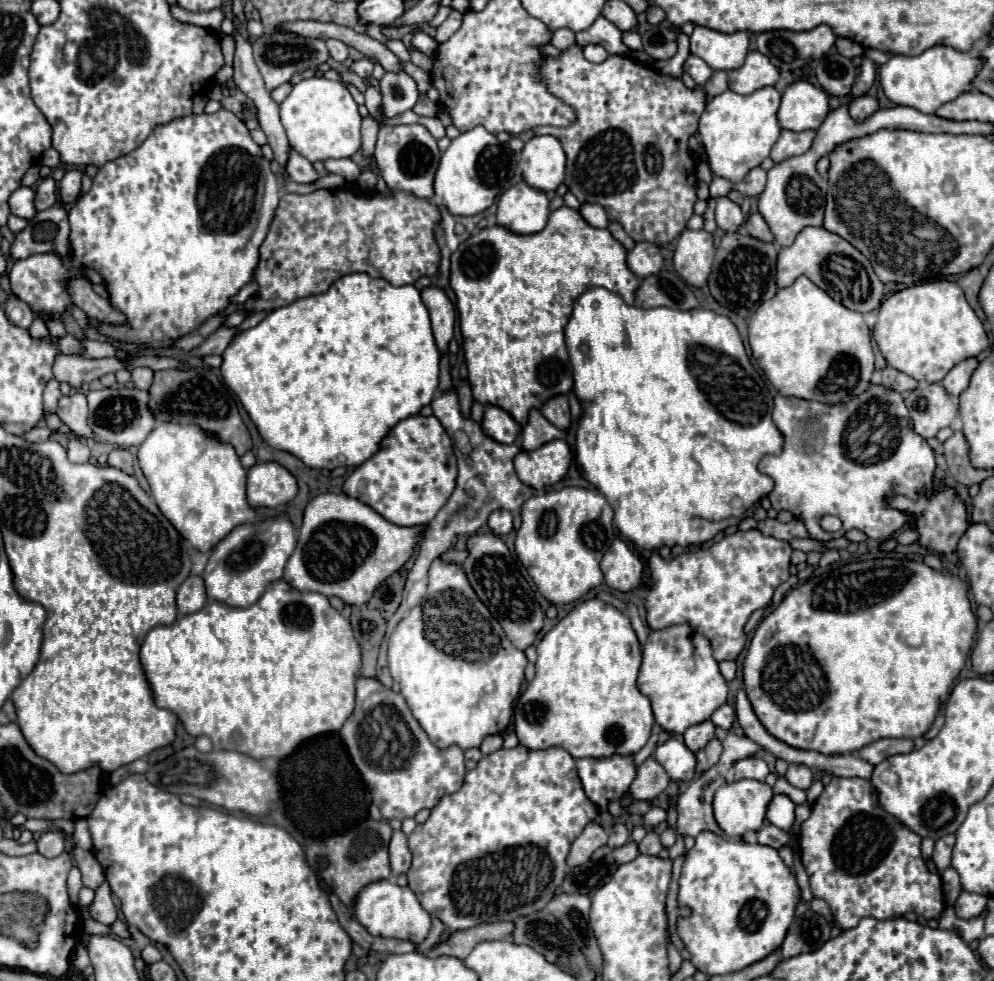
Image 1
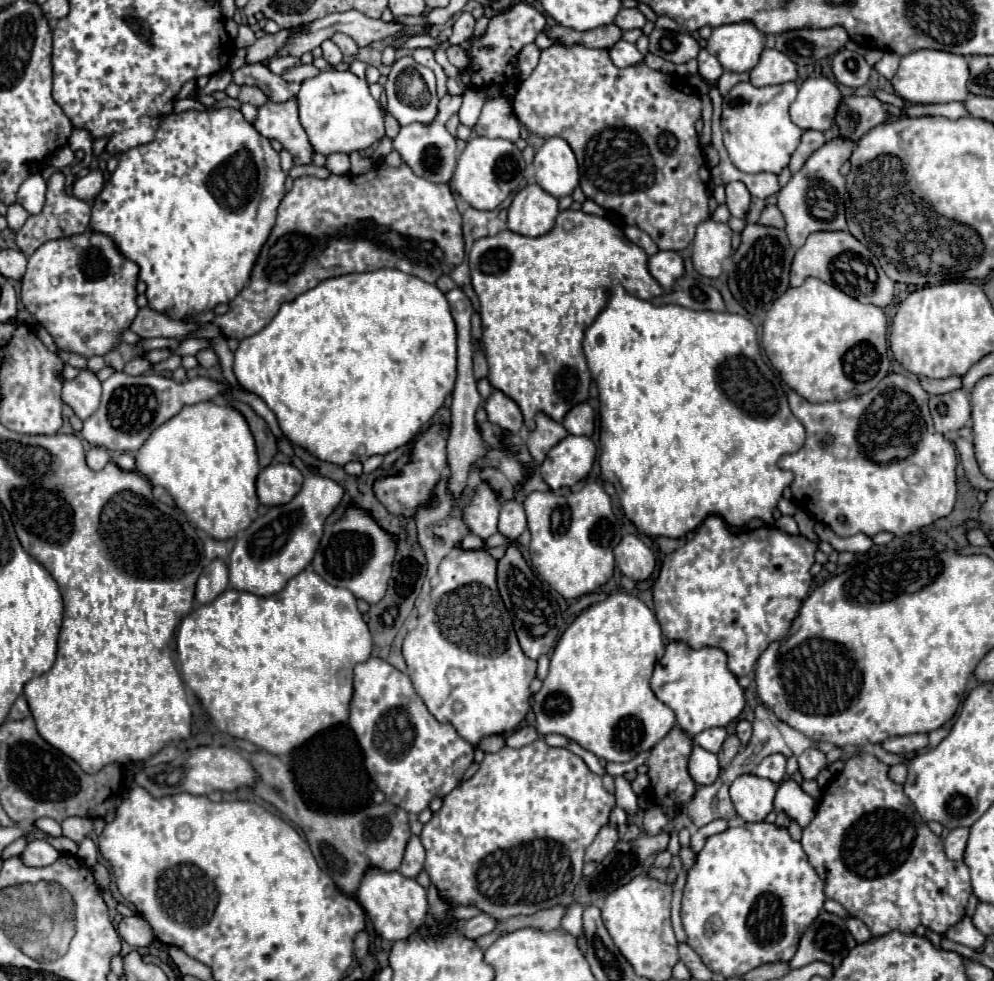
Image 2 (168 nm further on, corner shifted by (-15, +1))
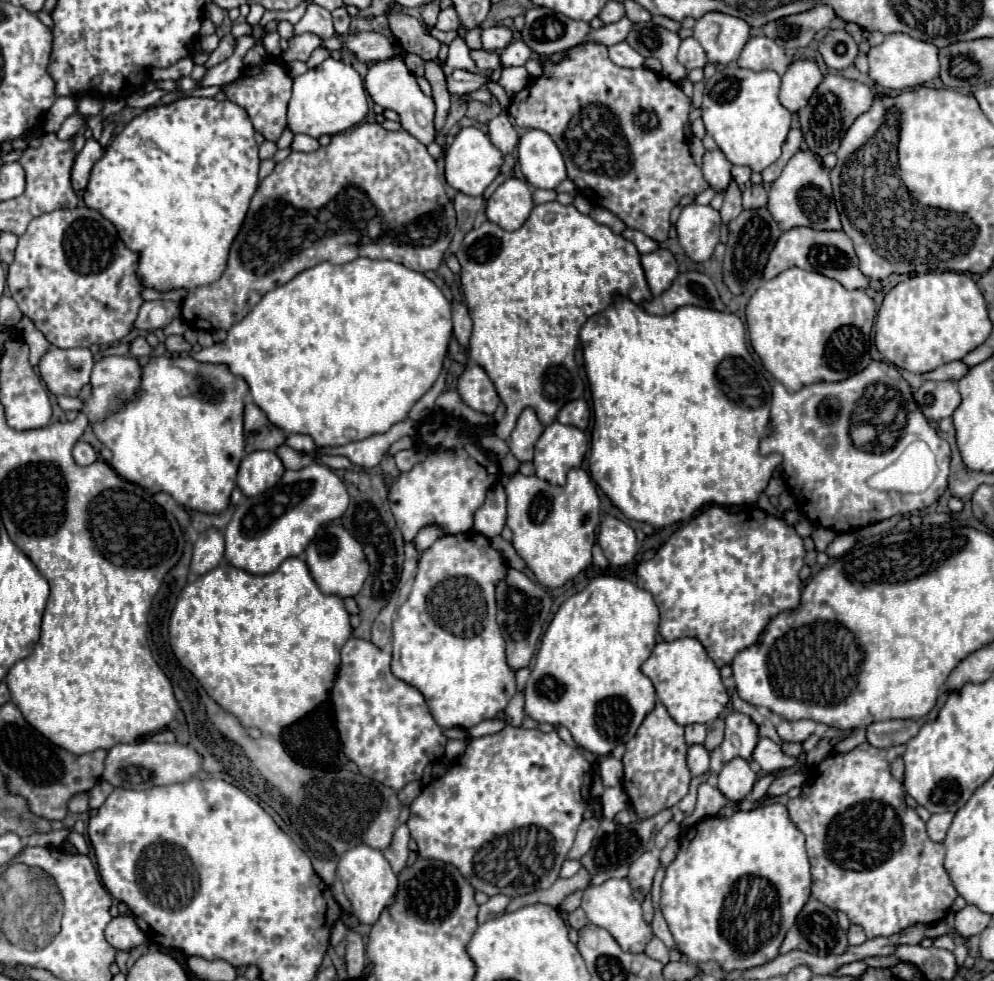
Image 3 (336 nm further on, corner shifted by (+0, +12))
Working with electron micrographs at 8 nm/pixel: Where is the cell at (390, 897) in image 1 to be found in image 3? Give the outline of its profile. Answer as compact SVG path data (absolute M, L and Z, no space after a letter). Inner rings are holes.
M356 845L342 855L342 859L338 863L338 877L344 883L344 893L350 899L350 903L354 907L354 915L358 917L360 923L374 925L380 919L380 913L384 909L388 909L396 899L398 875L390 869L382 851L372 849L368 845Z

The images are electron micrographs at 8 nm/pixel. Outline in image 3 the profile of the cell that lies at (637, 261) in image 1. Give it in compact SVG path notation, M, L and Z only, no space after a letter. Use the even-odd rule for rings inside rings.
M660 247L652 253L642 255L640 259L642 259L642 267L644 267L644 273L646 273L652 293L660 295L660 291L664 291L664 287L668 287L668 283L672 283L672 279L678 273L674 255L668 249Z

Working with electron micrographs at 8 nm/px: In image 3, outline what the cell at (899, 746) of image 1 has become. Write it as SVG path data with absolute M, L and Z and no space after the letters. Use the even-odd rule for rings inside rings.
M896 719L896 721L880 721L866 727L868 743L874 747L892 747L900 743L908 743L918 733L918 723L914 719Z

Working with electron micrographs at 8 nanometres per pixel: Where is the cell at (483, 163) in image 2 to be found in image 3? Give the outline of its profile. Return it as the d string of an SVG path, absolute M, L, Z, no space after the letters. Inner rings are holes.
M464 127L454 137L454 143L446 149L444 175L446 175L448 185L452 185L456 191L476 197L476 195L482 195L484 189L496 179L502 163L504 163L504 155L492 145L492 141L488 139L486 133L482 133L476 127Z

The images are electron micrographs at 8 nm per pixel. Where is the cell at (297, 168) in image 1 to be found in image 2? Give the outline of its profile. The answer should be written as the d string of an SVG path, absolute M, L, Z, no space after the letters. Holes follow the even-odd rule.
M267 102L257 108L257 118L253 122L259 134L269 140L279 140L285 150L291 152L295 164L311 164L313 148L307 140L307 134L299 122L297 102Z

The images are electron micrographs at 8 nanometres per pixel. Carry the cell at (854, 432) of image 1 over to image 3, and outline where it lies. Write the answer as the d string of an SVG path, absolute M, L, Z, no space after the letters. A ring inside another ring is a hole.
M872 361L864 371L844 381L814 383L798 393L788 393L782 383L774 383L770 423L774 435L760 441L760 453L782 455L784 481L794 493L798 509L814 525L834 529L836 533L850 533L898 513L904 515L926 509L946 491L950 447L924 419L924 415L920 415L910 387L902 379L896 365ZM876 383L884 383L892 389L892 411L896 411L894 429L886 425L886 429L880 431L870 443L856 447L850 437L850 415L866 387ZM822 405L824 411L840 413L836 413L834 419L822 419L820 413L816 413ZM920 441L927 446L923 443L920 447ZM902 449L906 450L900 456Z

